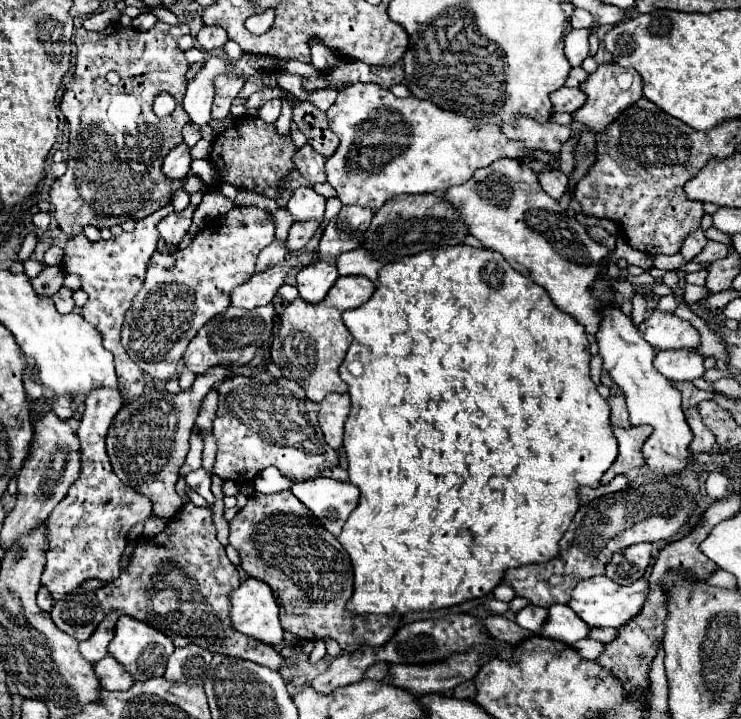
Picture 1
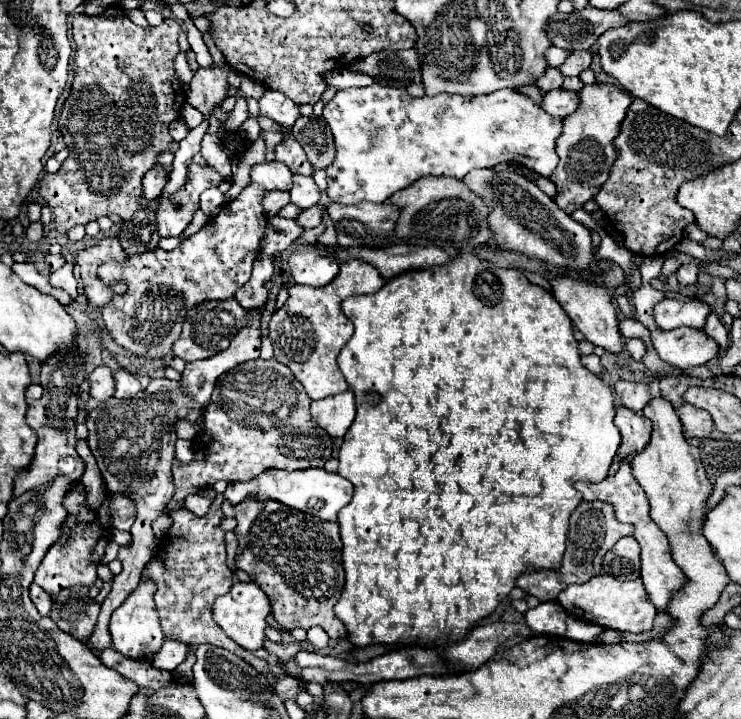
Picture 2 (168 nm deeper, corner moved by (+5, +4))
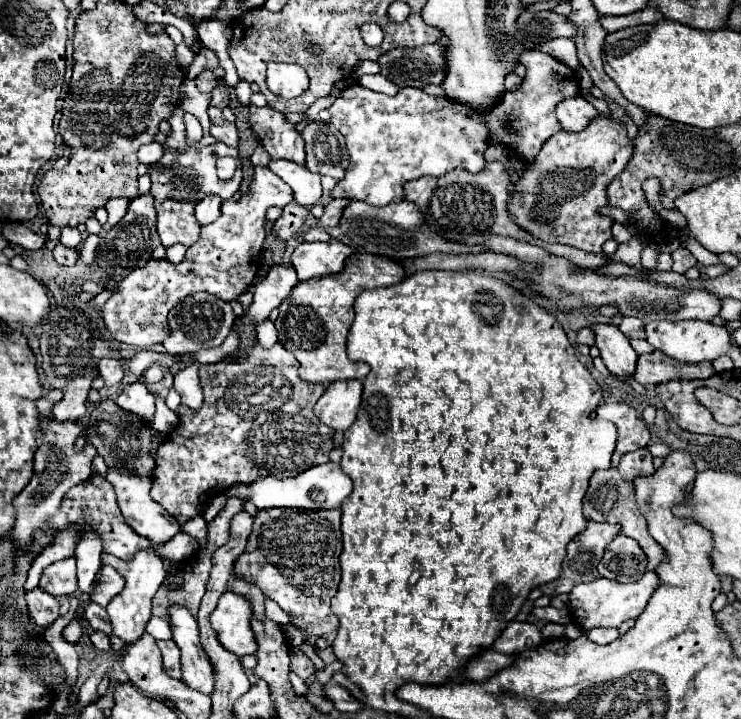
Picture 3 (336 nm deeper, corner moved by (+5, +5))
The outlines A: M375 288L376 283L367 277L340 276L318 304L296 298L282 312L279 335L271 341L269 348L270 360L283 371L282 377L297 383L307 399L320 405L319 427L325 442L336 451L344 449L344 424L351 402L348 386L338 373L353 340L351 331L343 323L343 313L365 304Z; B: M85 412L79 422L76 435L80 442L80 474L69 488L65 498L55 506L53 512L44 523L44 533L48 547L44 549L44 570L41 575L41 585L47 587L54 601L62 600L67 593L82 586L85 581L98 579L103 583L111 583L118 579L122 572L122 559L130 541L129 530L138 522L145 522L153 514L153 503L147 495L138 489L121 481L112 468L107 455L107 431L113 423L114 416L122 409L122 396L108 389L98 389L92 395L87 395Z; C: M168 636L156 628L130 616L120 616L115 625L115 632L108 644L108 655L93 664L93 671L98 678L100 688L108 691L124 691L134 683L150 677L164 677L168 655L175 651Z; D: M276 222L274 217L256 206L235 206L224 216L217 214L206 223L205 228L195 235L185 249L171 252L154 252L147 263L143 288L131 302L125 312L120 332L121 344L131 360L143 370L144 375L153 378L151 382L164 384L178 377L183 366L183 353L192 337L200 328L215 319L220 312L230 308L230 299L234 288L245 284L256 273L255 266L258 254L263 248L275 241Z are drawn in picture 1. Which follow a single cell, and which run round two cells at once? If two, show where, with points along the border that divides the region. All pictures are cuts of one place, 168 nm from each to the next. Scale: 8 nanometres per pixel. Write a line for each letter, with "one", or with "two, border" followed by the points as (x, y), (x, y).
A: two, border (347, 393), (330, 392), (320, 404)
B: one
C: two, border (108, 655), (112, 655), (123, 666), (134, 682)
D: one

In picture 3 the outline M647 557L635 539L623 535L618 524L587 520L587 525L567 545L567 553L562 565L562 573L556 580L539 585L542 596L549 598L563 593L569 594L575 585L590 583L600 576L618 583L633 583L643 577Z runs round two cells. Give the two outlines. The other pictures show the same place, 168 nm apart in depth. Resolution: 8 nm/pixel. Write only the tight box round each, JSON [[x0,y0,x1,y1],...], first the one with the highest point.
[[539,520,621,598],[597,535,647,583]]

